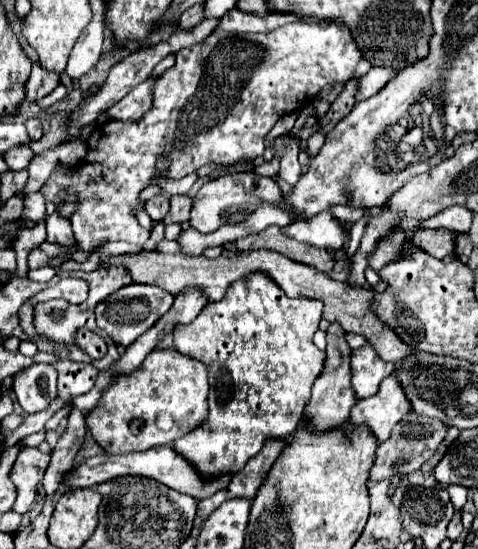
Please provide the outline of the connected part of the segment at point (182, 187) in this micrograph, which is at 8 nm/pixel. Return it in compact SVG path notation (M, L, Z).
M196 173L189 174L180 180L163 179L158 176L153 176L152 184L167 191L170 195L183 195L191 189L197 179L198 175Z

